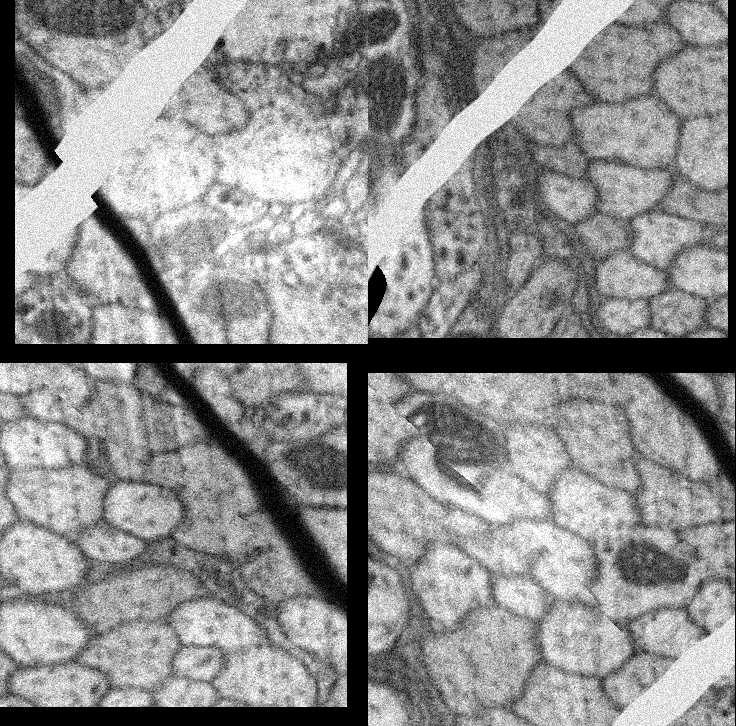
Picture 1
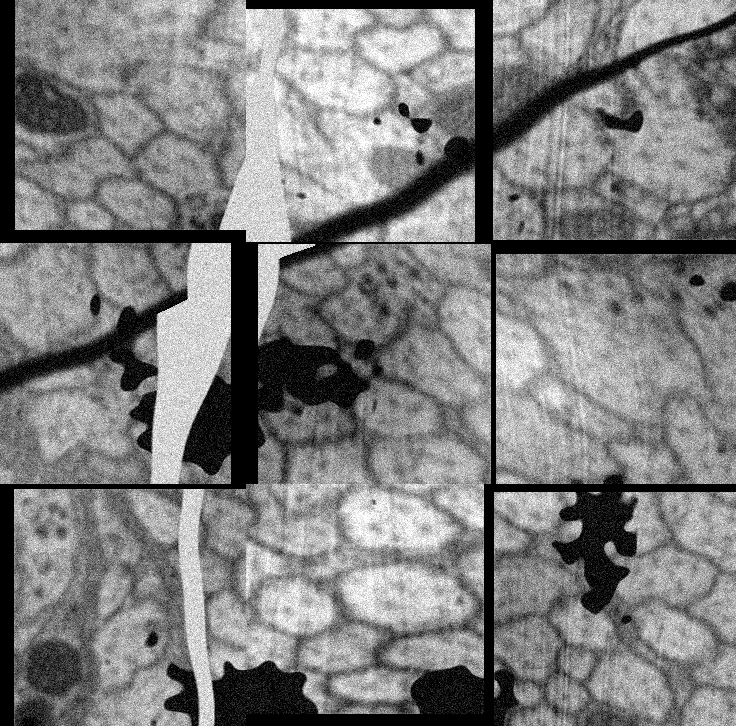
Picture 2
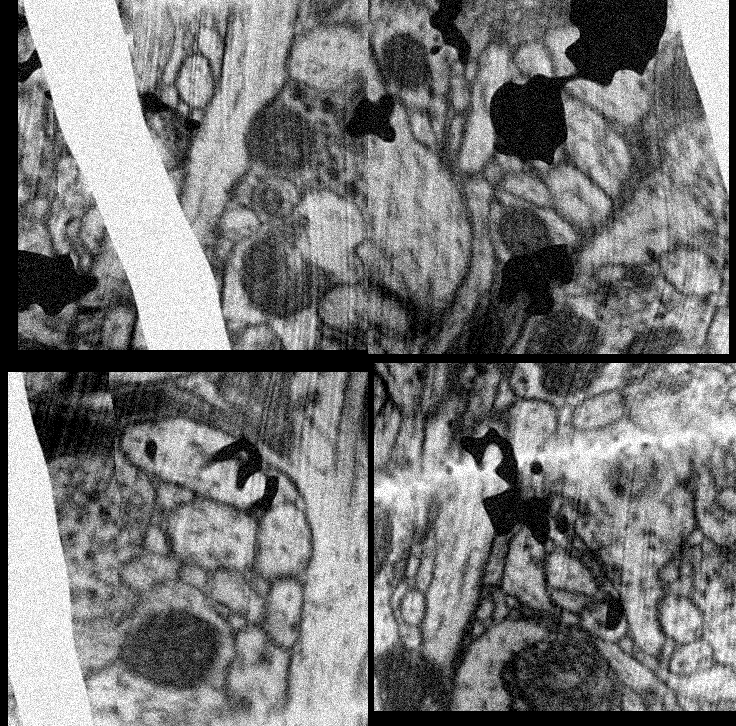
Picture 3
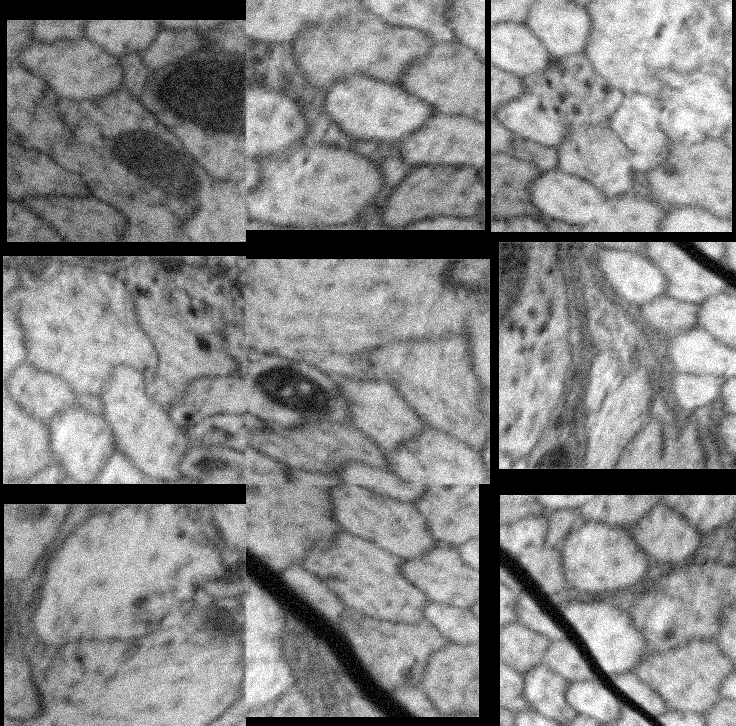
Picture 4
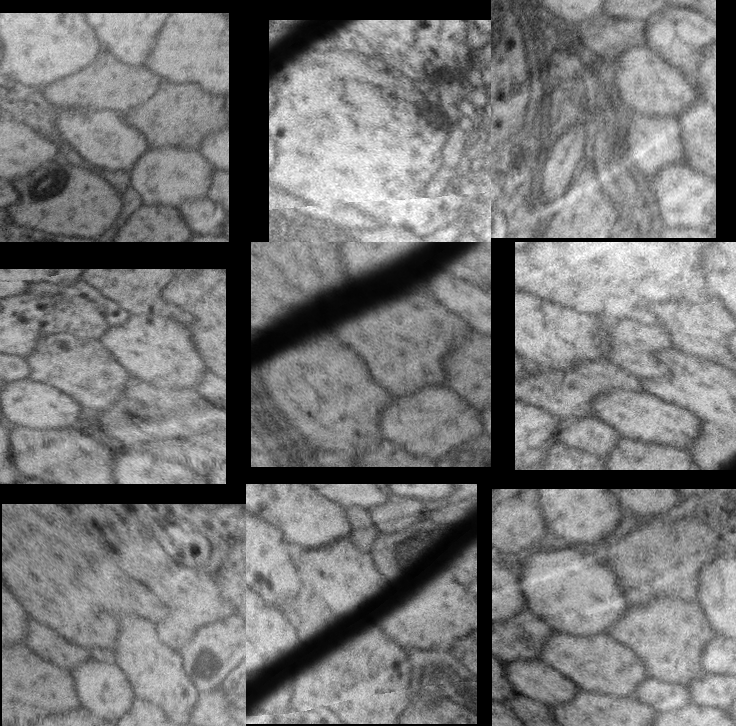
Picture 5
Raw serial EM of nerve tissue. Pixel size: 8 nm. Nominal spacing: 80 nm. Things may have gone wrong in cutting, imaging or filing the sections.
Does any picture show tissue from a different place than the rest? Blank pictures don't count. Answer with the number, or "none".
3

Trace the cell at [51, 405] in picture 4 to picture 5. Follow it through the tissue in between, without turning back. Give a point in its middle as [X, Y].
[221, 392]

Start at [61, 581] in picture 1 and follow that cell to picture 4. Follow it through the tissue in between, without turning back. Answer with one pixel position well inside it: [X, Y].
[595, 560]

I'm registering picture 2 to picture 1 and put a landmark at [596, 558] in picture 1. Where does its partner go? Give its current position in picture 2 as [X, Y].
[190, 220]

